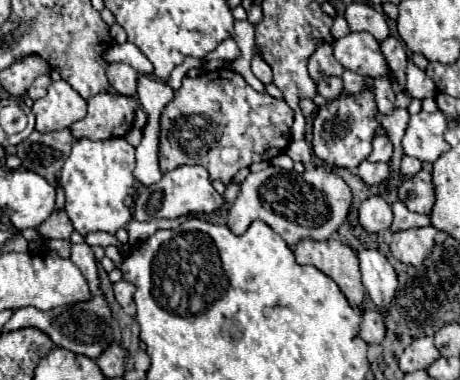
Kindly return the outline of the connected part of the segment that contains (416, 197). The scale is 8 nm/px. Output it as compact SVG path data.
M422 169L412 179L406 179L398 187L398 199L414 213L428 215L434 205L434 185L430 181L430 171Z

